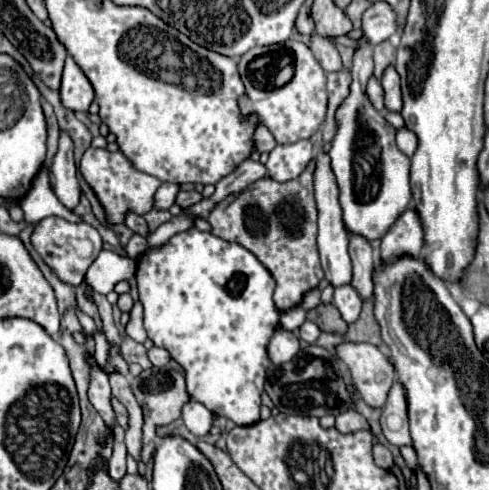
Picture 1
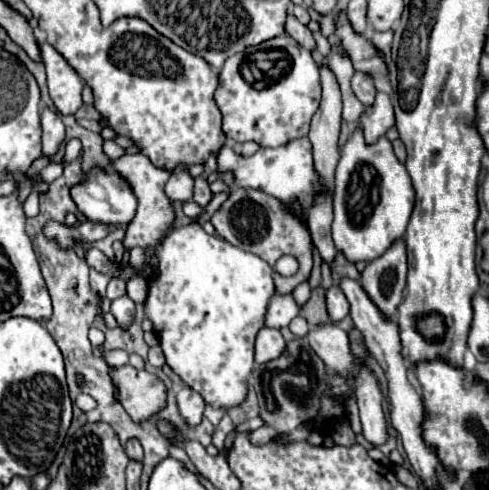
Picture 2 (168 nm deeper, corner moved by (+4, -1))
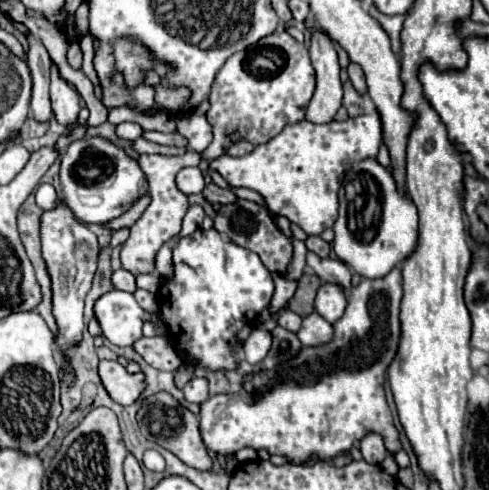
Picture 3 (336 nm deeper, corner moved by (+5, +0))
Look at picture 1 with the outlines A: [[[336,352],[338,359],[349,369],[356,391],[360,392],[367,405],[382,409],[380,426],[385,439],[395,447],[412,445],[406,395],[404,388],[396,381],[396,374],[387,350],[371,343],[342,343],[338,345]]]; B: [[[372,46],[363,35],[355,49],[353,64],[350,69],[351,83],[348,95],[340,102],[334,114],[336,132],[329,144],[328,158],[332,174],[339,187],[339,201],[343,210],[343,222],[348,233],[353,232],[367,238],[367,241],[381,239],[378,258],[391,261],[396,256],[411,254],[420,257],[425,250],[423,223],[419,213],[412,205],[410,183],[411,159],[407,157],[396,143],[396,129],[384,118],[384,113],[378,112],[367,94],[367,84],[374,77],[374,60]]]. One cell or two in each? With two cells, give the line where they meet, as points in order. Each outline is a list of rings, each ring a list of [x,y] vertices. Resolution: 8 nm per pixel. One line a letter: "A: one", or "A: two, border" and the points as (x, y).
A: two, border (395, 380), (389, 389), (386, 402), (382, 408)
B: two, border (410, 206), (394, 220), (381, 239)

